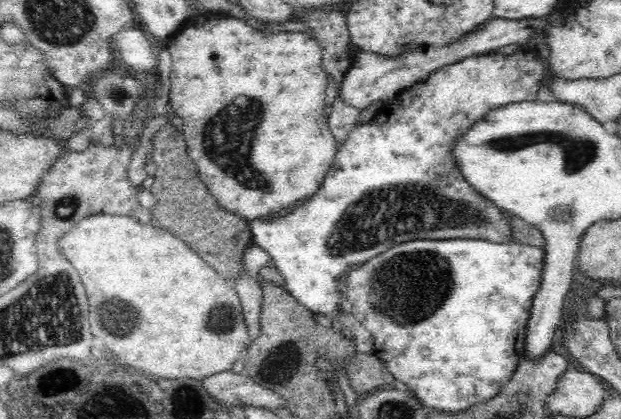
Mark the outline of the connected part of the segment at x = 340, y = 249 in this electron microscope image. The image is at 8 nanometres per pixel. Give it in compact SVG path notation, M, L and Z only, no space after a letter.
M523 50L509 55L499 54L497 51L473 55L436 69L424 81L403 90L393 101L383 104L379 113L377 113L377 117L371 123L356 125L345 141L338 146L338 152L334 157L331 169L327 172L325 181L321 182L321 187L315 195L311 195L309 199L297 205L296 210L285 216L275 219L264 217L264 221L259 217L259 219L253 219L249 223L253 241L270 255L270 259L276 265L276 270L283 276L284 288L299 304L308 308L309 312L332 316L339 311L341 301L339 298L340 291L337 287L339 287L339 278L343 272L358 264L365 263L373 256L383 253L383 251L387 251L394 244L413 241L413 239L486 239L495 243L517 242L512 239L511 223L503 217L501 208L495 206L493 201L481 195L467 182L467 178L463 176L463 172L457 166L457 160L453 156L453 147L455 147L459 135L463 135L469 127L473 127L473 123L485 117L485 113L489 113L489 110L493 111L501 105L507 105L507 103L537 100L537 93L541 89L541 81L545 77L545 70L544 60Z

